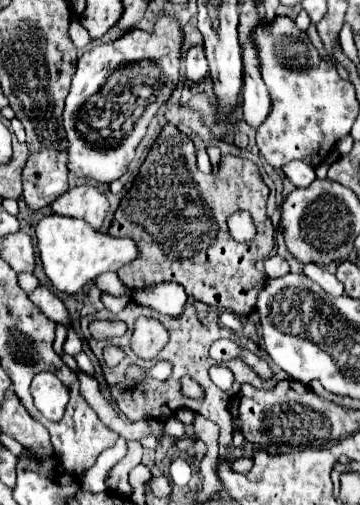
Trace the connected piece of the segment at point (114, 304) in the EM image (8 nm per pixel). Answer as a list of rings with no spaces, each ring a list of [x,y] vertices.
[[[103,293],[101,295],[101,301],[103,302],[107,310],[111,311],[114,314],[117,314],[126,307],[126,305],[130,301],[130,296],[125,295],[125,296],[115,297],[113,295]]]

